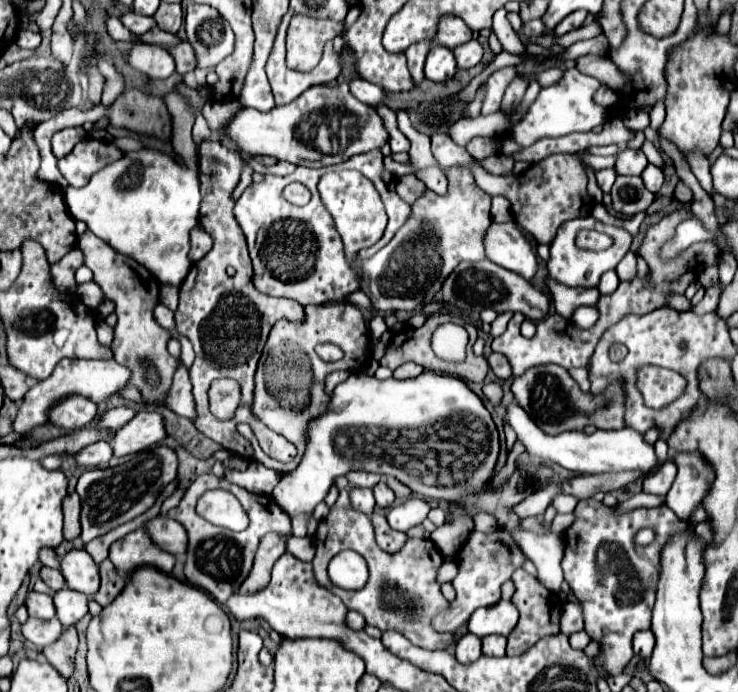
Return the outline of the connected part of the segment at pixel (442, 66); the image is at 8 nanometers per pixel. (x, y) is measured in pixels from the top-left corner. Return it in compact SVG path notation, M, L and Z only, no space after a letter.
M435 43L429 49L427 61L425 61L425 77L441 83L441 81L449 81L455 75L455 71L457 71L457 65L455 65L453 51Z

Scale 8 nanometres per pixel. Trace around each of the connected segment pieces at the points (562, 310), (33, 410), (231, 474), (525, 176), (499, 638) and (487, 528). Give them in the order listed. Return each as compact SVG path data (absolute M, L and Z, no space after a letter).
M547 281L549 283L549 289L553 293L553 299L555 299L555 309L559 315L563 315L565 319L571 317L571 313L577 309L577 307L583 307L583 305L595 305L597 299L599 299L599 289L583 289L583 287L563 287L555 281Z
M63 359L51 377L37 381L25 395L23 405L17 411L17 417L13 421L15 433L29 433L37 425L49 423L49 411L57 407L63 399L69 395L81 395L95 405L107 403L113 395L117 395L123 387L131 383L131 371L127 367L121 367L117 361L81 361L81 359Z
M251 461L247 471L237 471L237 469L229 469L227 467L225 479L229 483L245 487L251 493L265 493L265 495L269 495L273 491L273 487L279 483L281 475L277 475L277 471L267 469L265 465L261 465L257 461Z
M437 133L433 139L433 155L437 163L447 167L469 167L473 171L475 183L487 191L489 195L503 195L511 201L511 211L519 227L527 229L539 243L551 243L559 225L575 219L587 217L591 213L591 197L587 195L587 163L583 161L581 153L571 155L551 155L535 165L531 165L521 175L491 175L487 173L477 159L473 159L467 149L457 147L447 133Z
M487 635L481 641L483 641L483 653L487 657L505 657L507 639L503 635Z
M489 513L473 515L473 523L475 523L475 529L483 531L483 533L491 533L497 529L497 519L493 519L493 515L489 515Z

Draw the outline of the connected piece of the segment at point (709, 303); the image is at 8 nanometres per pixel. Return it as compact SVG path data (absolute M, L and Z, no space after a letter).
M709 287L703 301L699 305L695 305L692 311L695 313L709 313L709 311L717 311L717 303L719 303L719 287Z

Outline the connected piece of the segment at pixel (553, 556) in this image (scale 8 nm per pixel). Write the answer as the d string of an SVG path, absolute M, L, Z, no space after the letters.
M515 531L515 539L521 543L521 549L525 555L535 563L537 567L537 579L553 593L559 593L563 583L563 571L561 571L561 559L565 553L565 541L563 535L549 535L539 537L529 531Z

